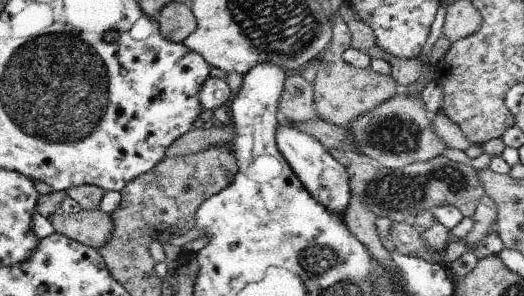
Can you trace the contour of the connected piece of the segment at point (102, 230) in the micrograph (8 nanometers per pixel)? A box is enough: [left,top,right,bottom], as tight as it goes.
[47,209,111,250]

